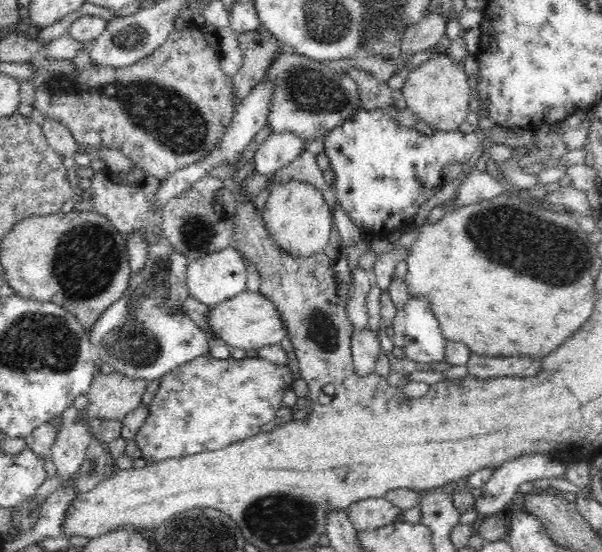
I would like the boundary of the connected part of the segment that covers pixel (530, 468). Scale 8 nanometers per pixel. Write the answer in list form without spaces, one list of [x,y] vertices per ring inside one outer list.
[[[528,454],[517,457],[513,460],[504,462],[501,466],[495,468],[493,476],[489,482],[482,488],[482,493],[476,498],[475,511],[481,518],[489,518],[506,513],[511,499],[517,494],[517,488],[525,482],[541,480],[541,478],[566,478],[567,467],[559,461],[549,460],[547,454]]]

